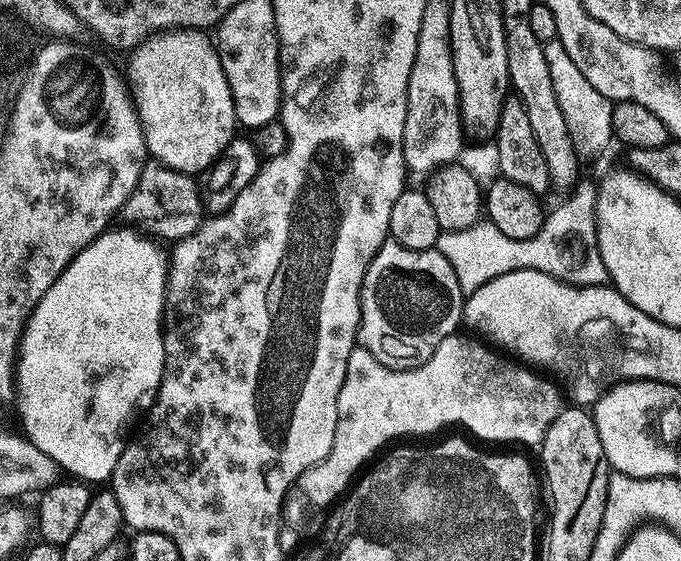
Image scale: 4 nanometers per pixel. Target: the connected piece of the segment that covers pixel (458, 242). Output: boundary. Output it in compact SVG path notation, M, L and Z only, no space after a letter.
M581 179L575 185L569 200L564 200L556 209L549 211L544 217L542 230L534 234L534 238L506 238L498 226L481 222L458 232L441 232L436 240L436 251L454 266L454 278L458 278L458 286L467 294L478 290L482 286L514 270L538 270L550 274L554 279L567 284L574 284L577 288L598 288L609 283L606 262L602 262L602 254L598 250L598 234L596 233L596 197L598 188L595 183Z

